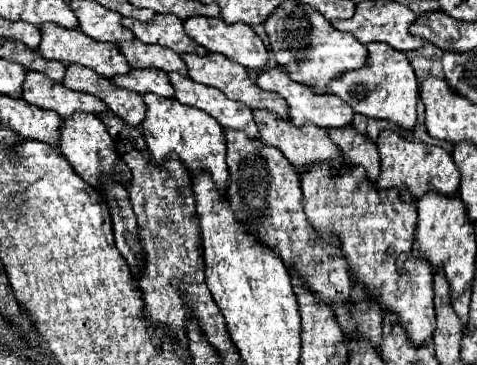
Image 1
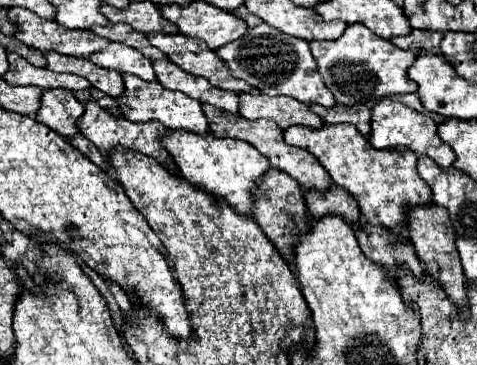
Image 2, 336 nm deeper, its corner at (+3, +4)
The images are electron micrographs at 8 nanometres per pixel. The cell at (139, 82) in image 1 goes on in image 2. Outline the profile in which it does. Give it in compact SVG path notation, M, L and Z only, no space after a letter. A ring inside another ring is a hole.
M109 44L101 52L89 56L89 60L101 68L117 70L119 74L135 74L147 82L155 80L151 60L147 60L141 52L129 48L127 44Z

